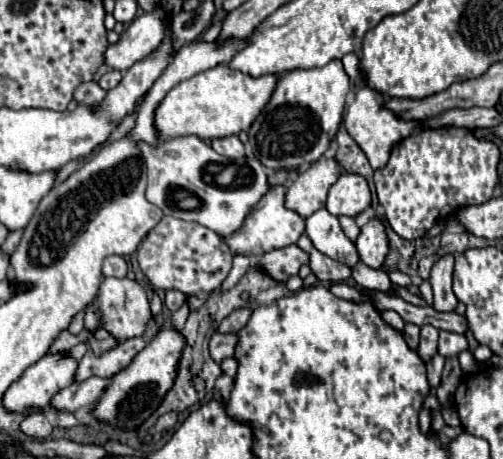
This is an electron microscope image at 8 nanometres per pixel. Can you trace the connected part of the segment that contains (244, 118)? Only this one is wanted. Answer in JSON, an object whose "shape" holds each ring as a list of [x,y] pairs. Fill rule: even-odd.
{"shape":[[[223,64],[203,70],[191,76],[189,80],[179,82],[159,104],[155,112],[155,128],[159,132],[159,138],[171,140],[177,136],[195,134],[205,140],[205,138],[223,138],[239,134],[241,130],[249,130],[253,120],[271,100],[277,80],[279,80],[277,74],[265,74],[253,78]]]}

